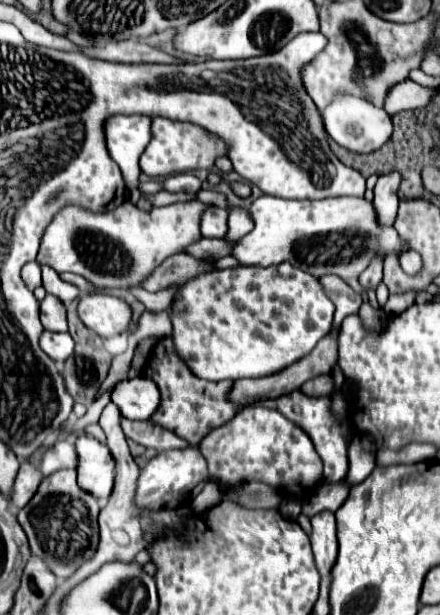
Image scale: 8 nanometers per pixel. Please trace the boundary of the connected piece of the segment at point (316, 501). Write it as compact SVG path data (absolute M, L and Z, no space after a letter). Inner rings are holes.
M343 479L343 481L337 481L337 483L325 483L325 487L321 485L305 503L303 503L303 513L307 517L313 517L317 513L322 511L337 511L343 501L347 499L349 495L349 489L351 485Z

